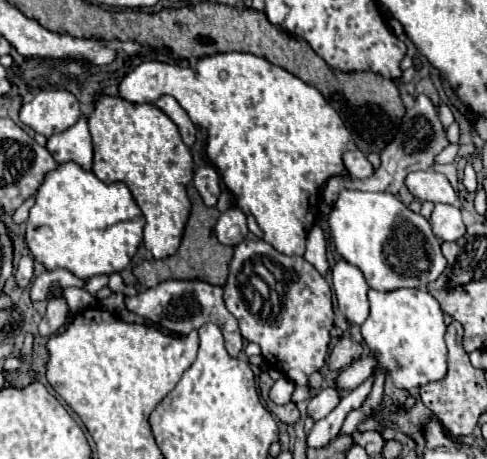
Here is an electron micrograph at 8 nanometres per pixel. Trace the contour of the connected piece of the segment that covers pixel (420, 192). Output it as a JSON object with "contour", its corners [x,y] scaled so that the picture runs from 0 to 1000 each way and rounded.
{"contour":[[[891,370],[871,375],[842,375],[834,383],[838,414],[862,436],[862,440],[912,440],[912,444],[940,444],[936,418],[924,405],[920,388],[912,379],[899,379]]]}

